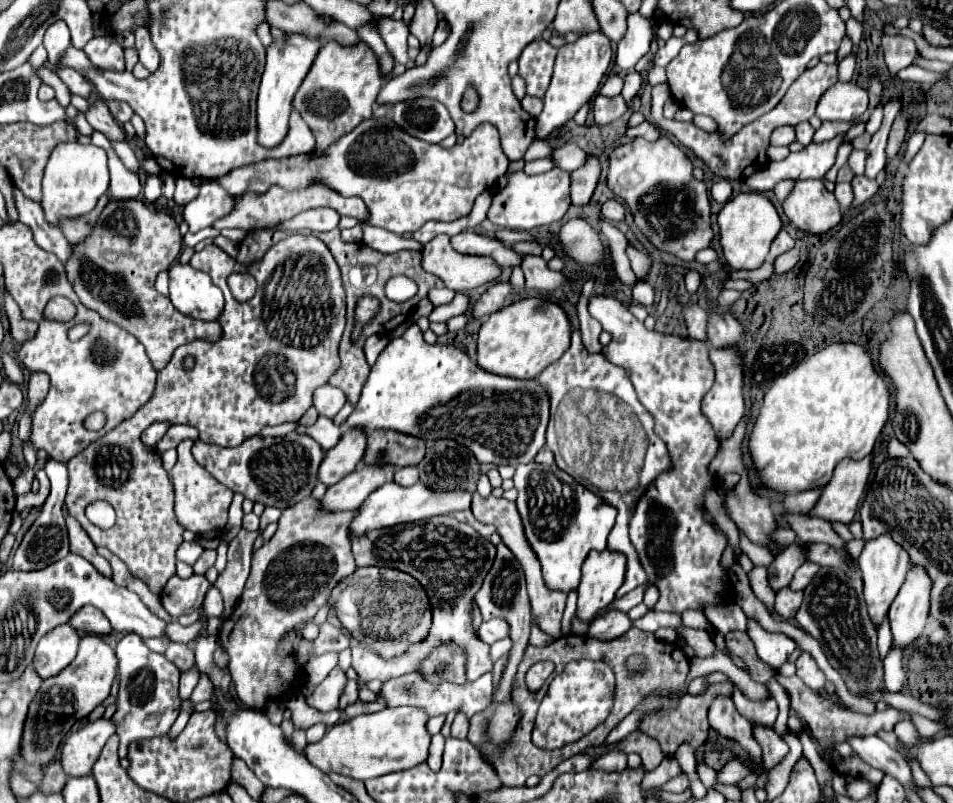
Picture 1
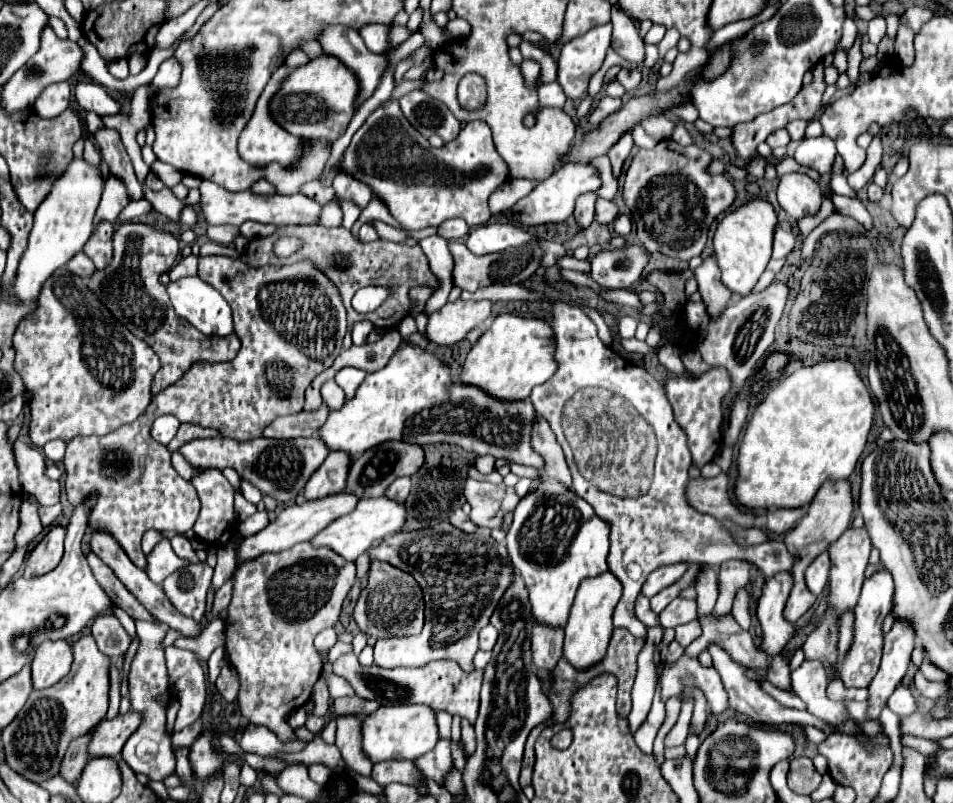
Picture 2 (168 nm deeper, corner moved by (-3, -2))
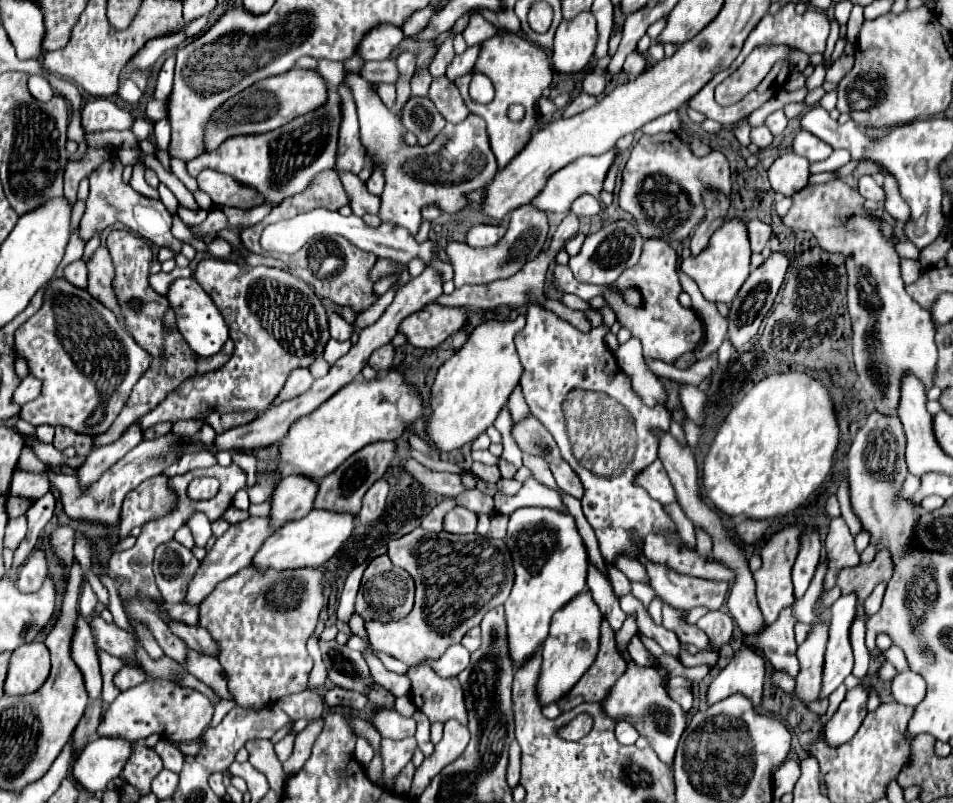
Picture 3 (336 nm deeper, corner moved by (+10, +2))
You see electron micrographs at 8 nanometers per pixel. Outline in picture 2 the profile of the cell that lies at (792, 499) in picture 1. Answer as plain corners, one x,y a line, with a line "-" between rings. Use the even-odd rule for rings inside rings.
803,508
799,510
767,510
767,530
773,534
785,534
791,530
803,516

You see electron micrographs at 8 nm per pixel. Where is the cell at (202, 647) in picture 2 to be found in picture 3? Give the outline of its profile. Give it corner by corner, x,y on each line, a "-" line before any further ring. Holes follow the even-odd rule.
190,650
190,654
186,656
186,670
194,674
198,680
202,680
204,684
208,684
218,696
230,698
228,688
226,688
226,674
216,658

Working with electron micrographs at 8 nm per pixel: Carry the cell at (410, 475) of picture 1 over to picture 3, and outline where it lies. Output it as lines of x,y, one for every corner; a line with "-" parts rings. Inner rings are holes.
382,478
366,492
364,502
362,502
362,510
360,510
360,516
358,516
360,526
370,526
370,524
374,524
380,518
380,514
384,512
384,506
386,506
388,490
390,490
390,486

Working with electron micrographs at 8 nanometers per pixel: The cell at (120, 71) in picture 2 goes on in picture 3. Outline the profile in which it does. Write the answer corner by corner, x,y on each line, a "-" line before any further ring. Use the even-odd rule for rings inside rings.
122,80
120,84
118,84
118,92
116,92
122,100
126,100
126,102
138,102
140,100
140,96
142,96
142,92
140,92
140,88
132,82
132,80

